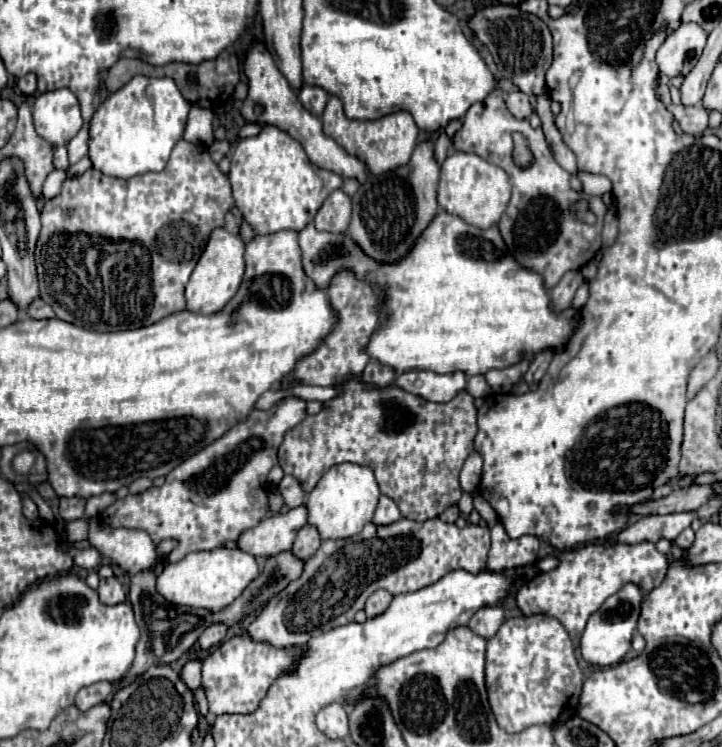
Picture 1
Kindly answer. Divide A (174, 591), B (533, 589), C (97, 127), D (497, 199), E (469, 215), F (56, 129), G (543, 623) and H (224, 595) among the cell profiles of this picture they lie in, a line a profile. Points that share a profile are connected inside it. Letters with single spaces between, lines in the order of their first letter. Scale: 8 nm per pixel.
A H
B
C
D E
F
G

